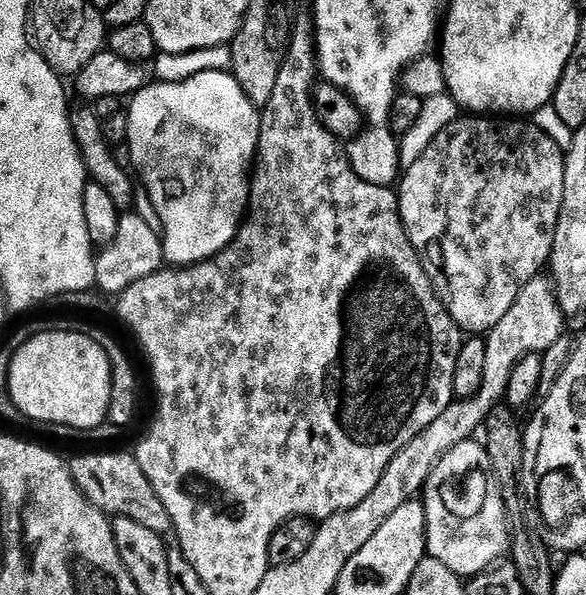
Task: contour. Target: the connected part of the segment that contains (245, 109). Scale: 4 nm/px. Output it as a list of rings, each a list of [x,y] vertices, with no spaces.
[[[210,70],[210,71],[202,71],[198,75],[192,76],[190,79],[186,79],[183,82],[161,82],[155,81],[155,86],[153,84],[147,84],[142,87],[141,90],[138,91],[137,94],[133,95],[129,99],[130,102],[130,111],[126,114],[126,146],[130,149],[130,162],[132,165],[138,169],[137,177],[140,179],[142,177],[142,182],[146,185],[146,194],[150,197],[150,202],[154,205],[154,210],[158,213],[157,221],[160,223],[160,237],[162,239],[162,252],[165,258],[165,261],[169,263],[171,267],[181,268],[184,266],[192,266],[195,262],[203,262],[206,259],[207,254],[214,254],[218,251],[219,246],[225,246],[226,242],[231,238],[232,233],[234,232],[234,223],[240,222],[240,212],[244,211],[248,206],[248,201],[250,199],[250,179],[252,177],[252,167],[253,163],[251,161],[251,154],[253,153],[253,149],[255,149],[257,145],[257,141],[259,139],[260,133],[260,124],[262,123],[262,116],[259,110],[259,107],[256,107],[252,104],[252,100],[248,100],[246,96],[244,96],[244,92],[240,88],[240,84],[234,78],[233,74],[225,71],[225,70]]]

